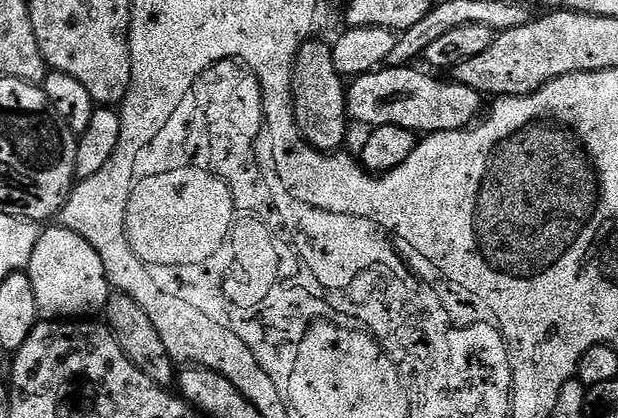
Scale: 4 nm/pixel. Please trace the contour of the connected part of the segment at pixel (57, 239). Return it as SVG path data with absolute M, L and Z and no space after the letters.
M55 225L39 234L36 241L36 249L32 249L32 261L28 268L28 274L32 281L32 293L36 293L36 305L39 316L50 321L82 321L87 317L94 317L97 313L105 312L106 302L112 294L112 288L108 277L104 273L104 261L100 261L100 253L80 237L72 229Z

